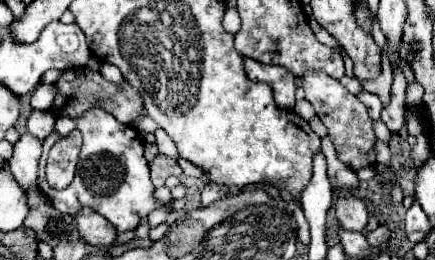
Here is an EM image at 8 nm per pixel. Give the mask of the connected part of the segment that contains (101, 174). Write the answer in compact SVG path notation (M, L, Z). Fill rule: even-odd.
M103 108L87 110L81 118L73 120L67 116L57 118L55 132L43 140L43 156L38 163L38 184L57 210L79 210L81 206L89 206L97 210L107 222L111 222L117 228L117 234L135 230L139 222L147 218L149 212L153 210L167 208L167 212L173 212L171 202L161 204L155 198L155 186L149 178L149 166L143 156L143 136L135 128L117 122L115 116L111 116ZM71 128L79 128L85 134L85 142L81 148L81 162L73 184L69 184L69 188L65 190L53 190L49 188L45 178L47 152L51 144L55 144L61 136L67 136Z

